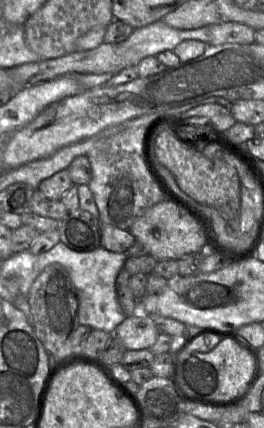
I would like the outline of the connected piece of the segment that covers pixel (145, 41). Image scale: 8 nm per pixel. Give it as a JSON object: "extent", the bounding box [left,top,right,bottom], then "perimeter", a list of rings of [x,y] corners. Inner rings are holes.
{"extent":[123,20,209,58],"perimeter":[[[158,20],[134,29],[129,38],[123,41],[123,46],[139,51],[142,53],[142,58],[145,58],[157,56],[162,51],[173,51],[182,41],[190,39],[209,44],[208,26],[182,30],[170,27],[162,20]]]}

